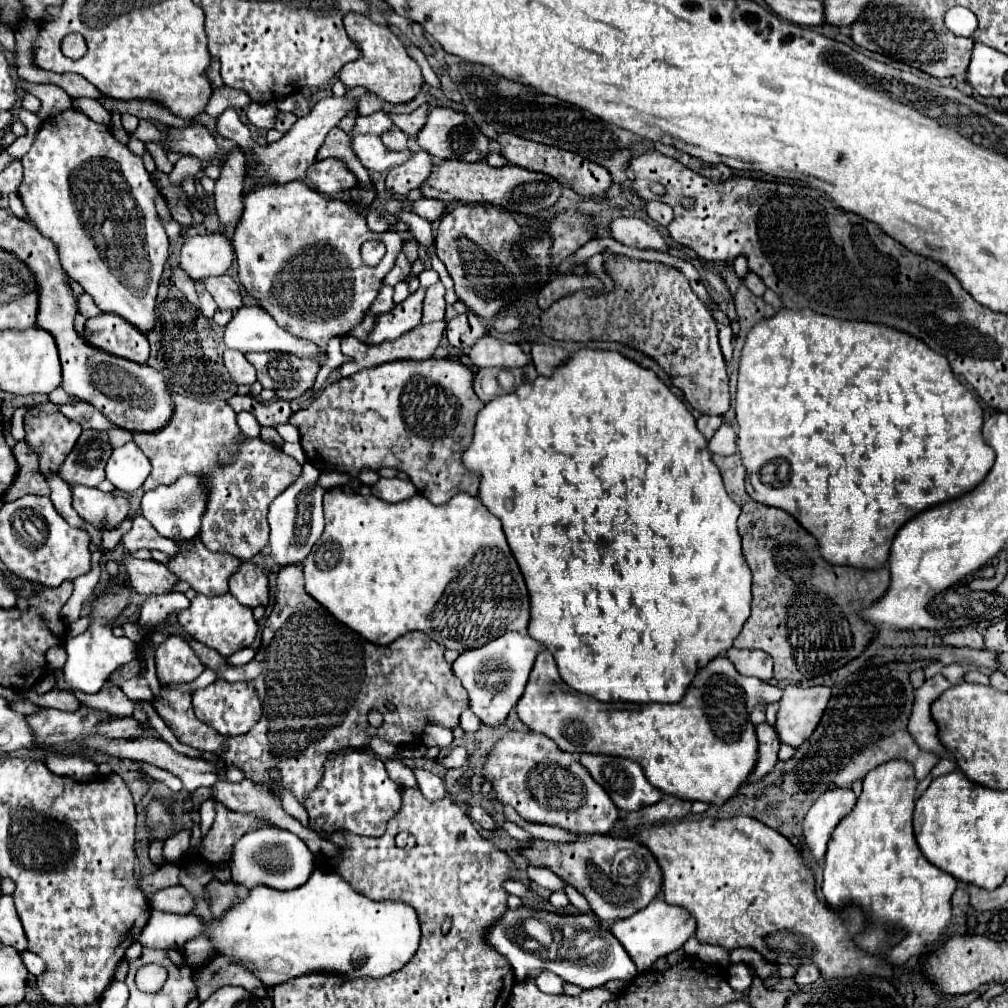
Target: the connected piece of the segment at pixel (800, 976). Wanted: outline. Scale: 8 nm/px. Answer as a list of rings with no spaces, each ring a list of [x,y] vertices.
[[[806,964],[806,966],[800,966],[798,970],[796,970],[796,974],[794,974],[794,982],[802,988],[802,986],[808,986],[808,984],[812,984],[812,982],[816,982],[820,978],[820,974],[818,974],[818,970],[816,970],[816,966],[812,968],[810,964]]]

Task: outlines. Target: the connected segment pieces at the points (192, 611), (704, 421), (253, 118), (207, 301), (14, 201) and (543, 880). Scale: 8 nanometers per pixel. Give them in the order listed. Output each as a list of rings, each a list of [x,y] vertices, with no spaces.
[[[198,594],[192,600],[192,606],[178,614],[178,622],[194,640],[218,650],[218,654],[222,656],[232,656],[234,652],[248,648],[258,632],[258,624],[252,618],[252,610],[248,606],[242,606],[232,594],[222,594],[222,596]]]
[[[700,416],[698,418],[698,430],[704,434],[706,440],[710,440],[714,436],[714,432],[720,428],[722,424],[722,416]]]
[[[254,102],[248,106],[248,118],[258,128],[272,130],[274,122],[276,122],[276,114],[278,114],[276,104],[256,104]]]
[[[196,282],[196,292],[198,292],[198,300],[200,300],[200,312],[202,312],[206,318],[212,318],[214,312],[218,310],[216,302],[210,298],[210,294],[206,292],[206,288],[204,288],[202,282]]]
[[[10,193],[8,195],[9,209],[18,218],[24,218],[26,215],[25,208],[17,193]]]
[[[528,866],[526,868],[526,874],[532,882],[536,882],[538,886],[542,888],[548,888],[548,890],[562,890],[564,884],[562,880],[548,868],[538,868],[538,866]]]

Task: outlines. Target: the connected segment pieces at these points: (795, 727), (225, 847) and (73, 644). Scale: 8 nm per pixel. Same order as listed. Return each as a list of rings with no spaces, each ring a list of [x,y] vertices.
[[[788,686],[780,700],[776,732],[788,746],[802,746],[816,730],[832,692],[828,686]]]
[[[216,802],[216,820],[214,820],[208,836],[202,838],[198,856],[204,856],[204,860],[212,866],[226,864],[234,842],[240,836],[244,836],[244,832],[248,832],[252,828],[260,828],[264,824],[266,822],[260,818],[232,812],[224,804]]]
[[[110,582],[110,586],[106,588],[106,594],[92,602],[90,626],[86,628],[86,632],[68,638],[68,662],[64,666],[64,680],[66,680],[68,690],[80,690],[84,694],[96,694],[96,692],[100,692],[106,678],[110,678],[110,674],[116,668],[134,660],[136,644],[128,638],[116,638],[112,634],[114,622],[128,608],[130,600],[132,600],[132,596],[130,596],[128,586],[118,586],[118,584]]]

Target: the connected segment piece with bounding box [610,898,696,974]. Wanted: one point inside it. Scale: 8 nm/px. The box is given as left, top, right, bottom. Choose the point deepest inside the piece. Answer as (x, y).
(654, 932)

